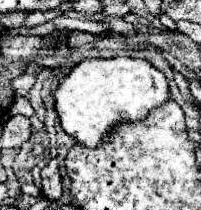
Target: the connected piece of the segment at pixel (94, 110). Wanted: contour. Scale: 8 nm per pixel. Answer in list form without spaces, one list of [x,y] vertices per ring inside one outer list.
[[[112,57],[84,59],[74,65],[56,89],[56,111],[62,129],[86,147],[102,145],[112,129],[120,123],[144,121],[146,115],[170,101],[170,85],[166,75],[146,59]]]

